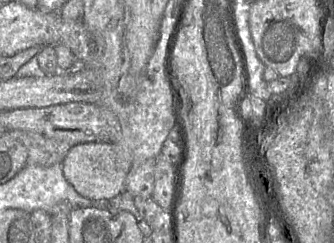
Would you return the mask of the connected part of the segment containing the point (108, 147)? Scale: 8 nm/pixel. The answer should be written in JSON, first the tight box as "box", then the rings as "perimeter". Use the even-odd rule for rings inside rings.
{"box":[62,143,133,202],"perimeter":[[[82,143],[72,147],[62,162],[65,179],[84,198],[108,202],[125,191],[125,180],[133,161],[132,152],[118,144]]]}

